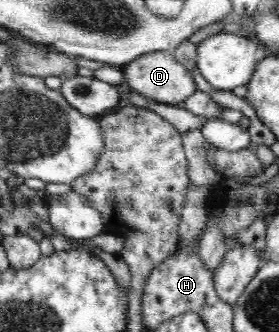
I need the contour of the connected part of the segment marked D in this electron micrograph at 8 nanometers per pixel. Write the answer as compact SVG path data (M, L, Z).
M170 51L144 54L143 57L128 62L124 74L130 90L146 98L151 98L153 101L168 105L183 102L183 100L197 90L195 80L191 73L189 73L188 68L176 59Z

